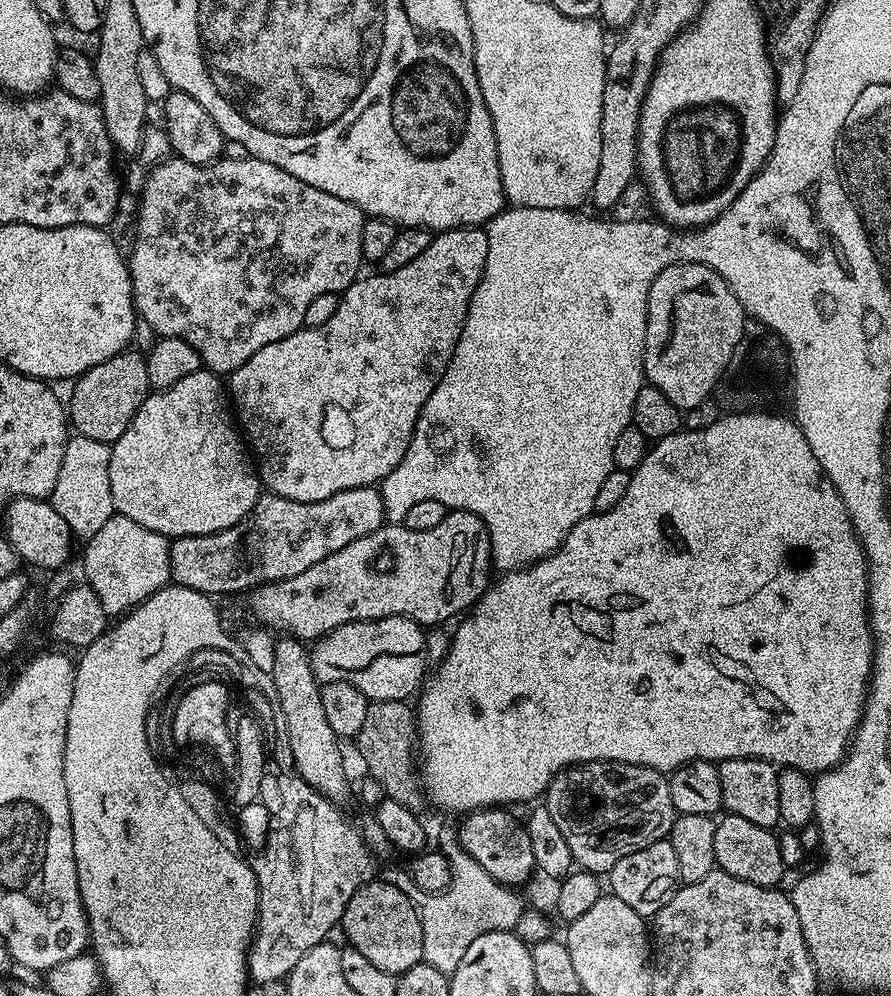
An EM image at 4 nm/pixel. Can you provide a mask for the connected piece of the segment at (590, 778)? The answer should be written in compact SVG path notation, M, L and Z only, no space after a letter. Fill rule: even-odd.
M592 760L588 764L565 768L552 779L546 793L546 806L550 810L550 818L554 818L558 830L562 830L566 843L570 845L573 861L583 871L597 874L607 874L614 862L626 858L626 854L646 850L646 846L654 846L654 842L665 839L678 815L674 802L670 802L670 786L665 773L613 760Z

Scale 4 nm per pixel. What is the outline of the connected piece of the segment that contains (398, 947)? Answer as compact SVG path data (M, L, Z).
M376 878L363 884L346 906L342 932L343 928L344 936L348 939L345 941L351 948L378 966L378 970L386 970L391 976L399 977L400 973L410 970L410 966L424 959L419 911L408 893L391 882L383 884Z

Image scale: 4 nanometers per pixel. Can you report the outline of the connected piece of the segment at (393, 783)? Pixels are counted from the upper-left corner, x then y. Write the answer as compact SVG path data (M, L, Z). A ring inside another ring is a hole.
M374 700L366 710L366 722L354 737L358 750L362 750L363 767L367 775L374 777L382 786L385 797L402 802L411 812L419 813L426 804L424 785L418 771L418 737L416 714L402 700Z

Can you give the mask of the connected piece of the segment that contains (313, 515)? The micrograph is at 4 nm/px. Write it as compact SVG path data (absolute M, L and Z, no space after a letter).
M376 486L342 490L338 494L330 494L330 498L322 502L294 502L290 498L261 494L246 519L233 528L205 536L175 537L169 546L171 583L198 590L213 598L219 597L219 592L244 594L261 582L294 578L294 574L310 570L314 562L322 562L322 558L342 550L342 546L359 545L366 534L374 534L374 530L384 527L385 523L384 503Z

